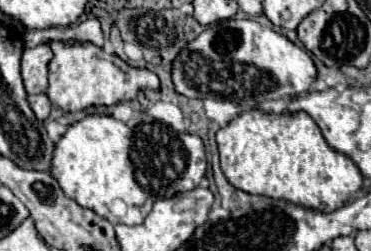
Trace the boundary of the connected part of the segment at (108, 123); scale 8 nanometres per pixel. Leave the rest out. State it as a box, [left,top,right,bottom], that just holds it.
[53,114,207,226]

